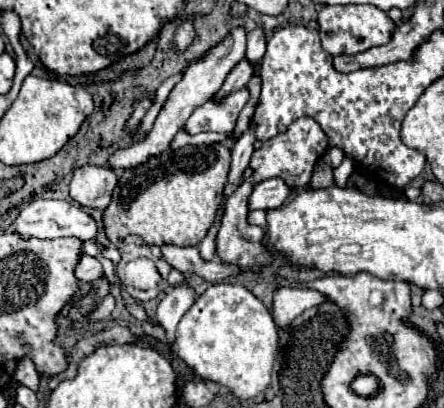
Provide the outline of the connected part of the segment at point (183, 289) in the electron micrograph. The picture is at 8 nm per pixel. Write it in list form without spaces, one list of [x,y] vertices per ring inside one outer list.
[[[189,284],[173,286],[165,294],[165,298],[159,302],[159,306],[157,306],[157,322],[165,328],[167,338],[171,342],[175,338],[177,324],[181,322],[183,314],[191,308],[193,302],[195,302],[195,290]]]

